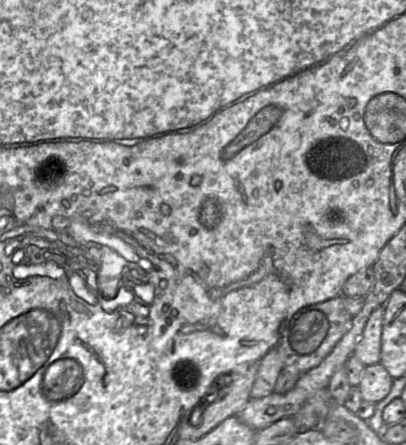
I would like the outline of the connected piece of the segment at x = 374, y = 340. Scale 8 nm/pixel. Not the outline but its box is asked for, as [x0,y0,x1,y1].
[353,306,384,366]

